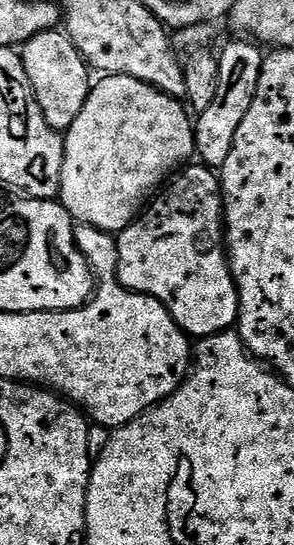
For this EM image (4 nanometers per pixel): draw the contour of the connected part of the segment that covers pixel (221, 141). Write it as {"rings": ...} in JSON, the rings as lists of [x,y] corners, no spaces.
{"rings":[[[242,41],[246,42],[230,42],[220,50],[220,85],[212,105],[204,108],[204,112],[197,115],[194,122],[194,149],[197,157],[211,168],[220,168],[224,160],[228,160],[228,152],[232,152],[232,140],[236,140],[236,131],[244,116],[248,116],[248,108],[252,108],[252,96],[256,96],[256,88],[260,84],[263,51],[253,41]]]}

